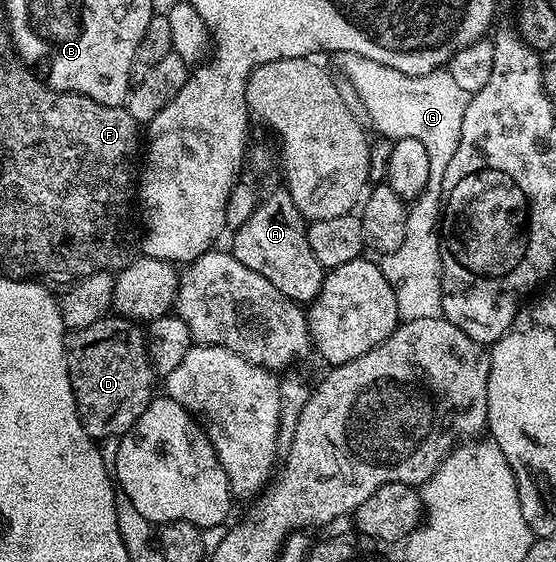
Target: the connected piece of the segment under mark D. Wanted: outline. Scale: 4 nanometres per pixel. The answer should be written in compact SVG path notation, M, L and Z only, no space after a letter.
M108 314L91 326L85 326L77 331L70 331L67 336L65 350L71 386L77 403L77 413L83 422L83 430L100 442L107 436L122 437L130 432L139 422L143 410L155 399L153 380L155 373L149 357L149 341L144 327L136 320L128 320L125 316Z

